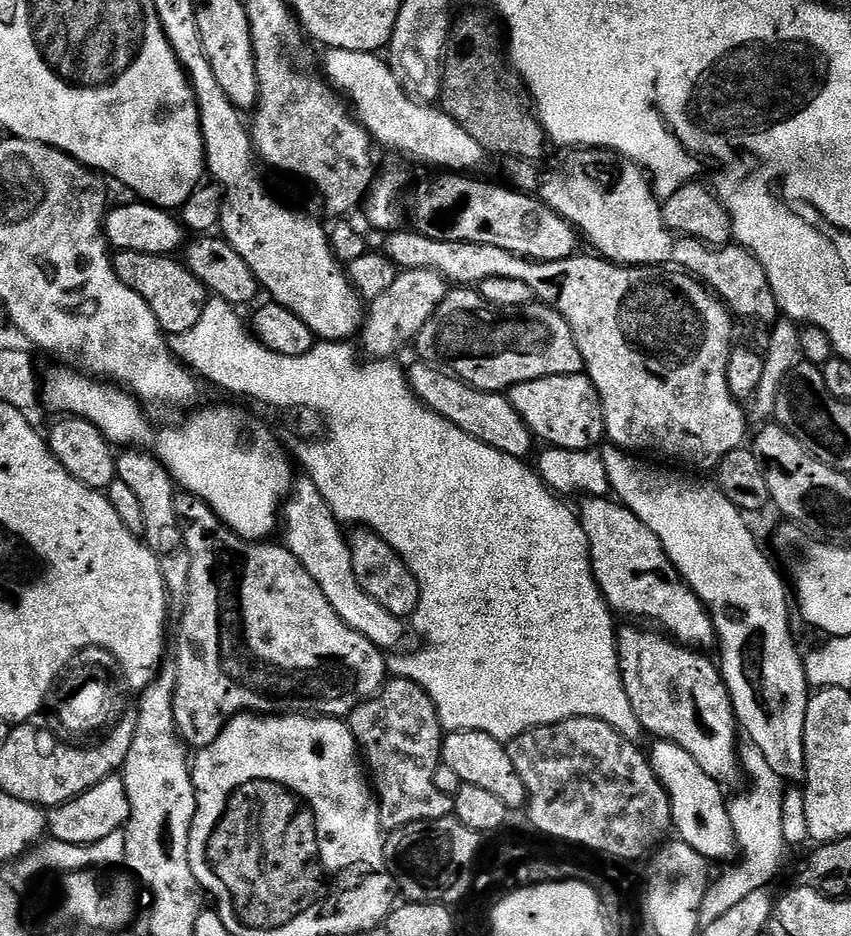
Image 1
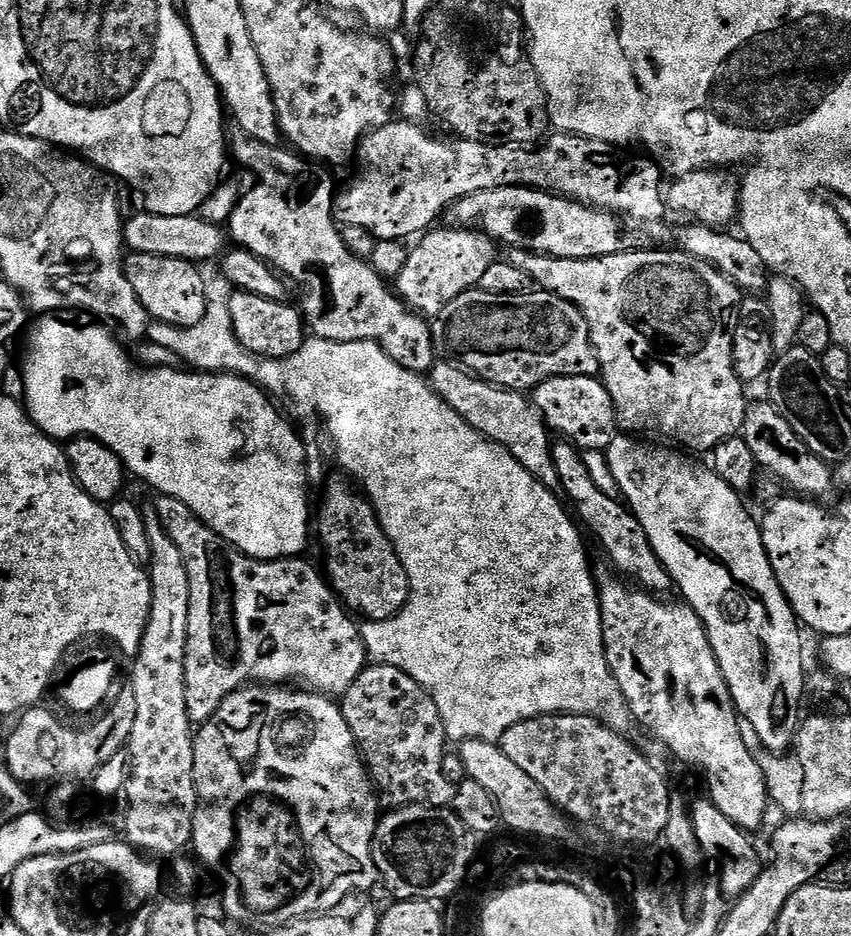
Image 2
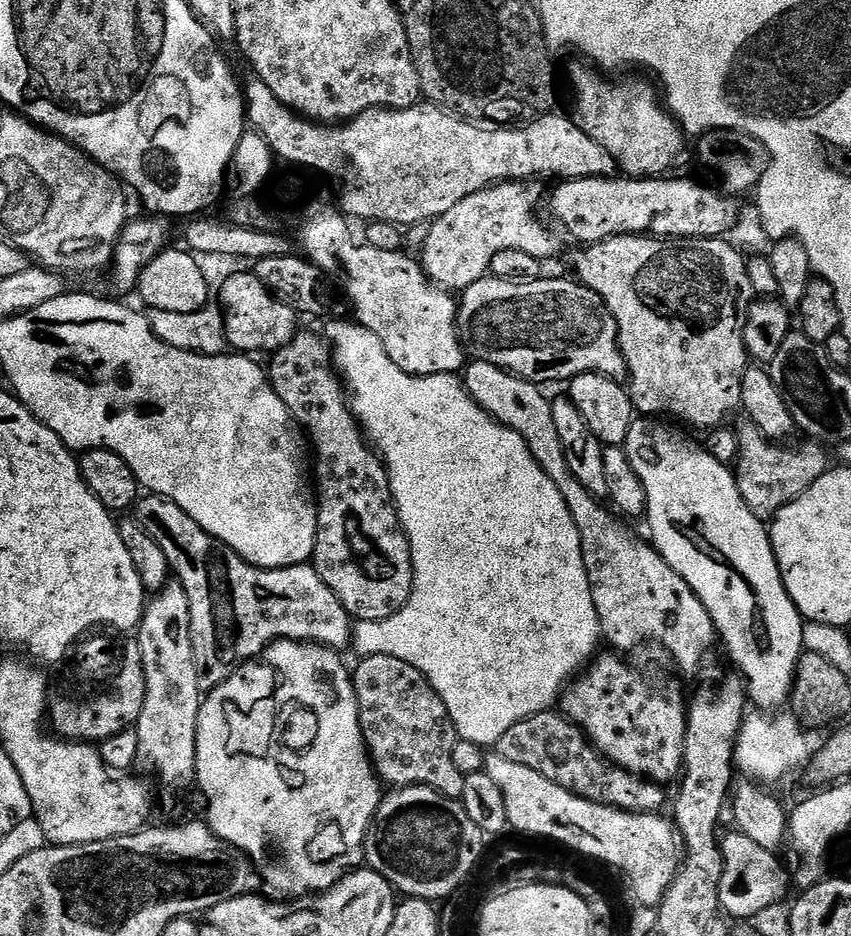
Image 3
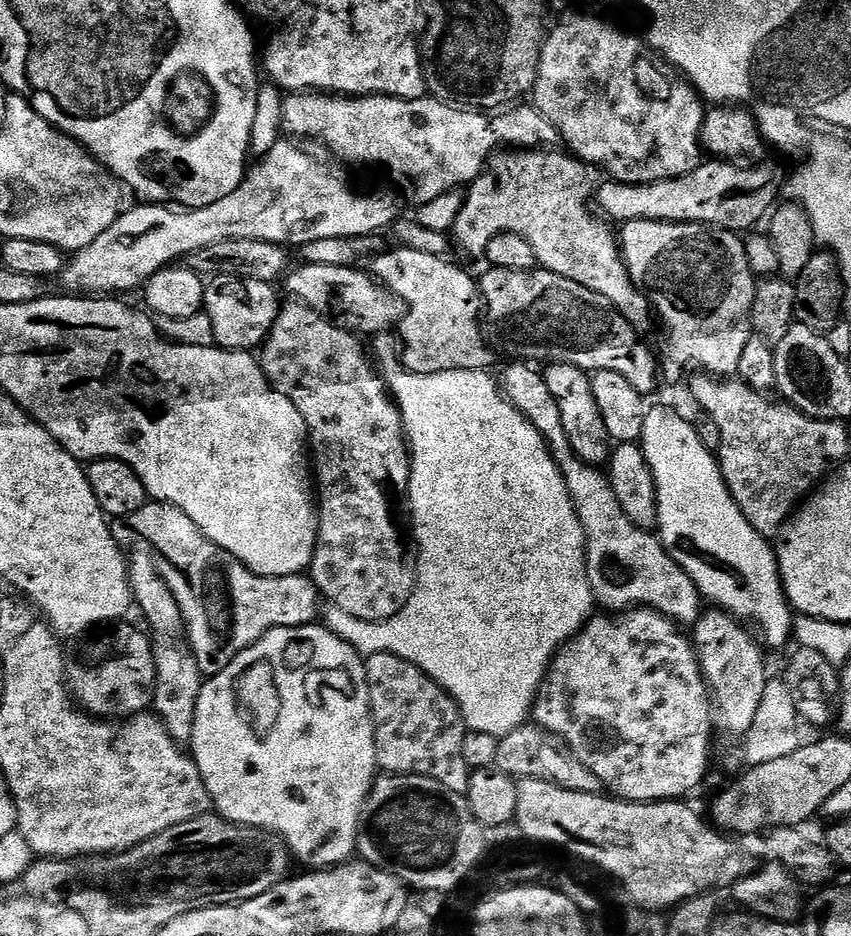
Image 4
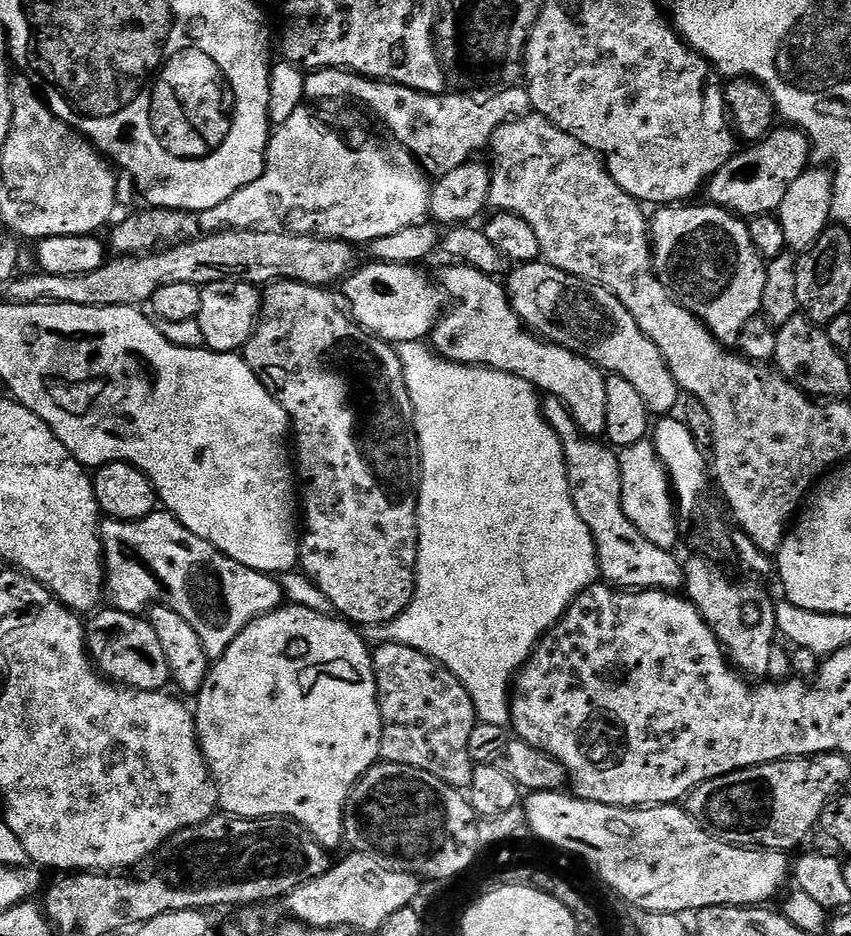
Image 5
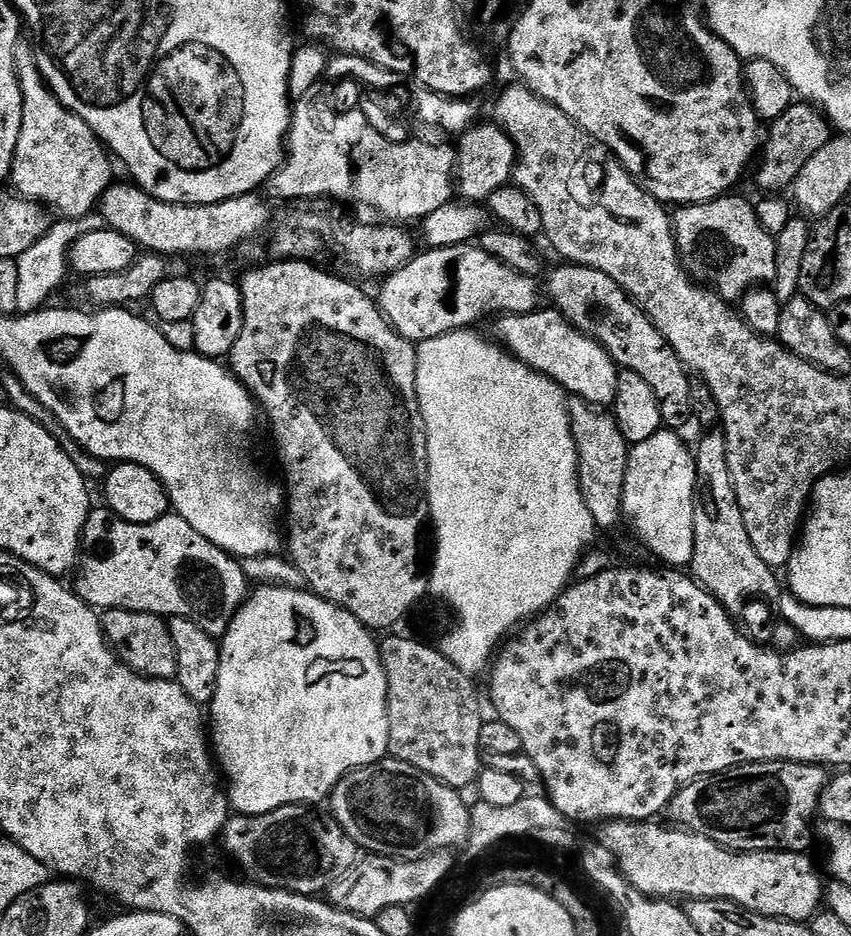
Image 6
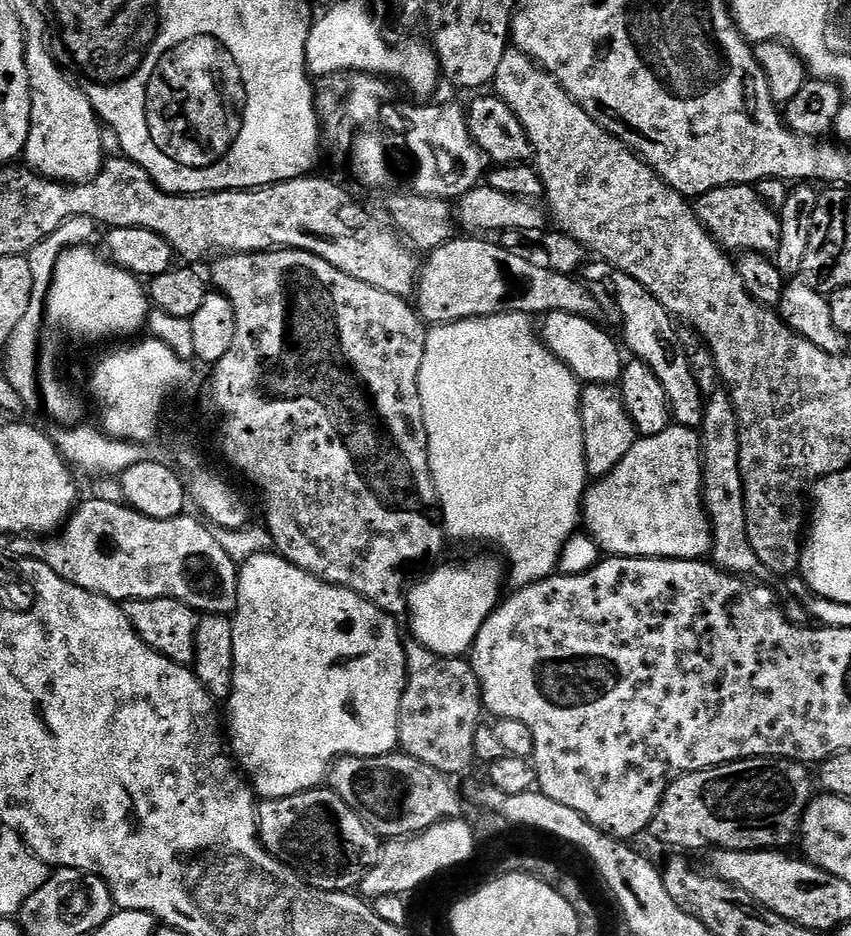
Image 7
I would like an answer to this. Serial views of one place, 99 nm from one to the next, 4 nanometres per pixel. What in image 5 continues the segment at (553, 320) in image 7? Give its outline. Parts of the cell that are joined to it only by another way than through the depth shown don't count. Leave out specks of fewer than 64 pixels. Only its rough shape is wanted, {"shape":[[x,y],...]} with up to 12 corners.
{"shape":[[453,263],[437,353],[509,372],[606,430],[606,376],[524,327],[505,285]]}

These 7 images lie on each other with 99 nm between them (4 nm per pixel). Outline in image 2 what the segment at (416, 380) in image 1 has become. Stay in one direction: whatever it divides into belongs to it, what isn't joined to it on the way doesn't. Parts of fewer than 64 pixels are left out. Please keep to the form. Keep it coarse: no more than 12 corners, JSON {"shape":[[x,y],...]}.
{"shape":[[447,358],[430,383],[471,428],[560,488],[548,423],[525,393]]}

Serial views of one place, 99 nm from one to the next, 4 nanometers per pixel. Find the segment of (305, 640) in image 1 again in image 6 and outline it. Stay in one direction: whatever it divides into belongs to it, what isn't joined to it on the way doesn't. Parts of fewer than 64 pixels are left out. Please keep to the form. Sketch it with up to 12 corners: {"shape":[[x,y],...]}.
{"shape":[[106,506],[74,591],[97,610],[198,618],[220,638],[250,595],[243,563],[169,514]]}

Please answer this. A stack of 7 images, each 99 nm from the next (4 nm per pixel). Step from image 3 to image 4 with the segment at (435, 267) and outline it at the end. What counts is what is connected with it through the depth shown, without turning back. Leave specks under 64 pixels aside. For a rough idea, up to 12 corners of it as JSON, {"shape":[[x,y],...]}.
{"shape":[[501,151],[467,185],[455,247],[518,234],[543,271],[654,321],[589,165]]}

